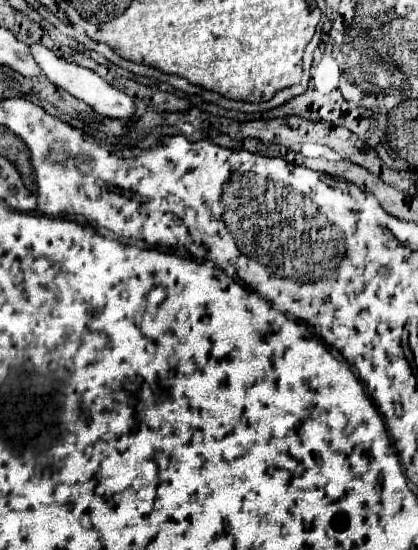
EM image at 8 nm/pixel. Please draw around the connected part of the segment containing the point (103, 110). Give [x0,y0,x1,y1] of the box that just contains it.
[29,44,133,118]

